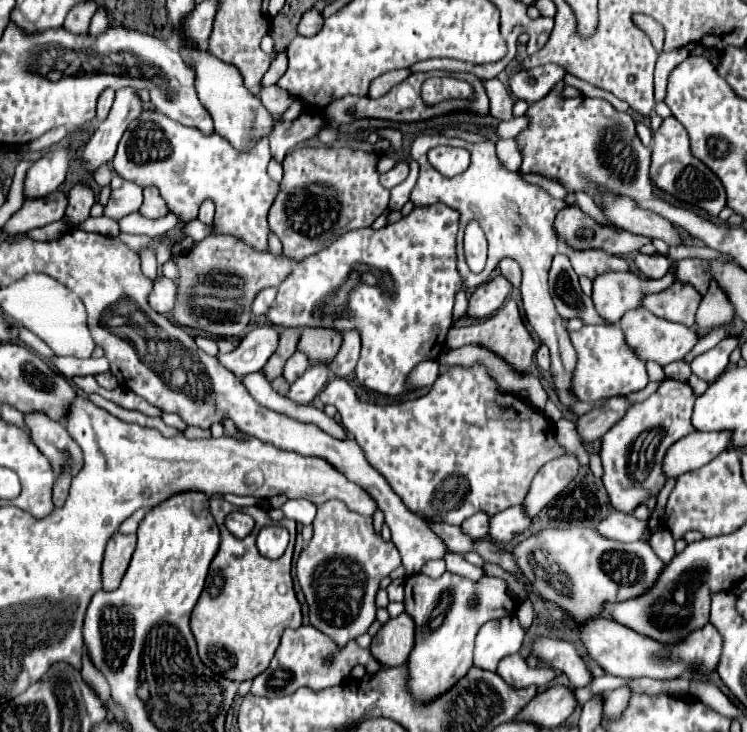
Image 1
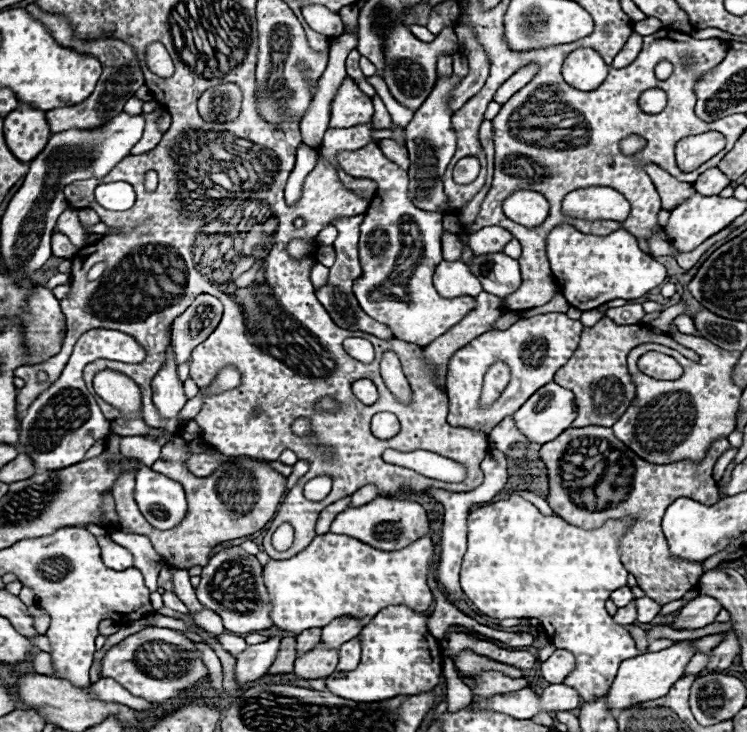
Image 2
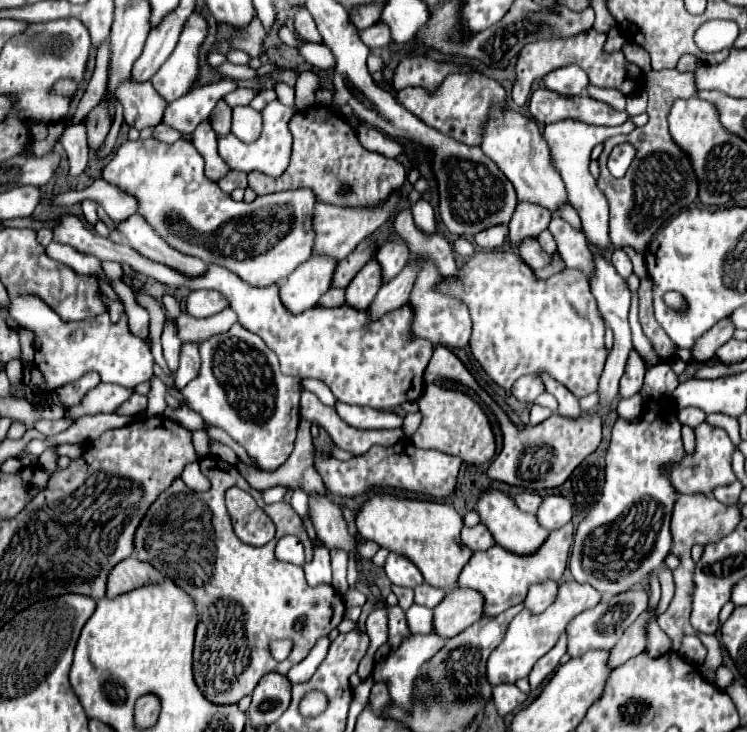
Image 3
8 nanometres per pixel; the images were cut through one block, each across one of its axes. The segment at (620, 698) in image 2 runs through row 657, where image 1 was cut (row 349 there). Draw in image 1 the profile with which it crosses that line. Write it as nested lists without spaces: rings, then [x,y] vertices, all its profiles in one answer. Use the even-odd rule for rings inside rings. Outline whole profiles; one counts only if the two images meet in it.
[[[642,306],[630,310],[630,314],[622,316],[620,328],[626,336],[626,342],[638,352],[638,356],[642,360],[654,360],[660,366],[666,366],[674,360],[682,360],[698,342],[698,334],[694,330],[690,330],[688,326],[676,324],[676,322],[668,322],[664,318],[654,316],[650,310],[642,310]]]

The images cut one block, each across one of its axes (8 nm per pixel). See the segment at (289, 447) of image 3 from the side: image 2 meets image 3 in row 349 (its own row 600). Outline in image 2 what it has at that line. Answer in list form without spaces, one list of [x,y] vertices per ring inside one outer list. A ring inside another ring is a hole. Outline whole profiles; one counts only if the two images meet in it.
[[[226,548],[208,560],[200,578],[202,582],[196,588],[200,604],[220,614],[228,632],[250,634],[274,626],[270,620],[270,600],[266,596],[266,586],[262,584],[262,564],[256,556],[250,556],[240,548]]]

